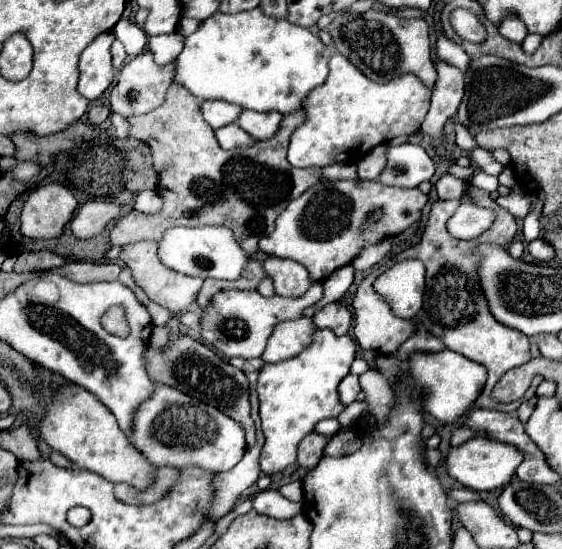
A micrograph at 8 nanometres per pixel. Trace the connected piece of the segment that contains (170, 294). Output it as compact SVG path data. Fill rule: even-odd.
M140 240L140 242L134 242L134 244L126 244L122 246L122 252L120 252L120 262L124 266L128 266L132 270L132 278L134 282L146 292L146 296L168 308L172 314L178 314L178 312L184 312L190 308L190 304L196 300L196 294L202 286L202 278L192 278L192 276L184 276L180 272L174 272L170 268L166 268L158 256L156 256L156 250L158 250L158 242L154 240Z

